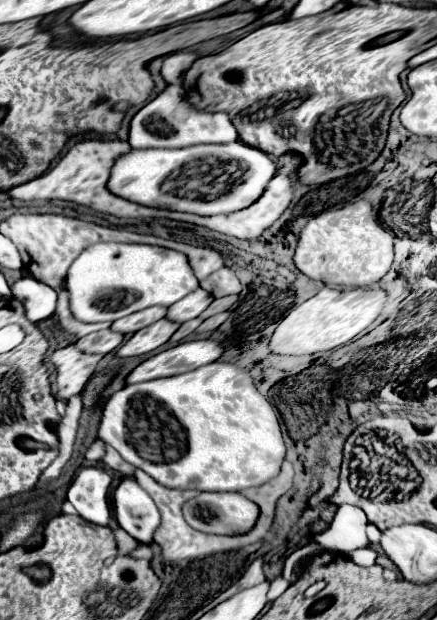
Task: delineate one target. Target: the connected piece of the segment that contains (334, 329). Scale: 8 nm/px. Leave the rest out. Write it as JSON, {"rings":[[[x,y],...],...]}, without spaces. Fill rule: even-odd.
{"rings":[[[323,287],[315,297],[289,309],[287,317],[275,329],[269,347],[277,355],[309,355],[317,351],[331,351],[347,345],[363,329],[367,329],[381,313],[387,301],[383,289],[331,289]]]}

